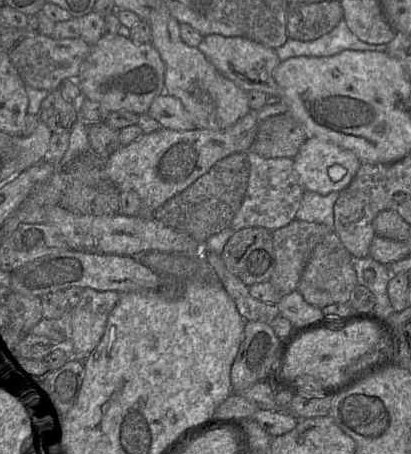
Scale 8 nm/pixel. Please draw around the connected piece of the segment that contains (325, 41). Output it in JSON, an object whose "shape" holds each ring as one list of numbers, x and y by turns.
{"shape":[[341,20,328,34,312,40,299,41,288,37,287,41,275,49,279,60,291,57,326,57,344,50,386,52,386,44,369,44,357,38]]}

